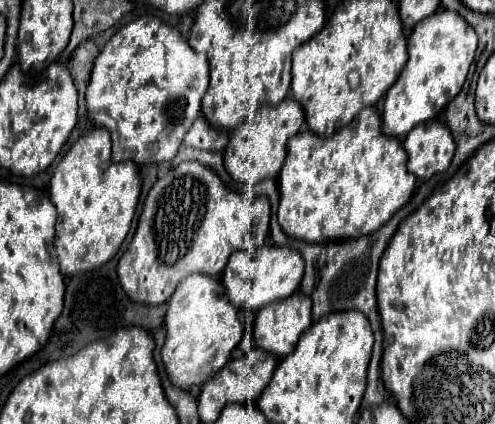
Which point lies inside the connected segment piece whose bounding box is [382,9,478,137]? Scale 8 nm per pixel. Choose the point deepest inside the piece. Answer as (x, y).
(441, 49)

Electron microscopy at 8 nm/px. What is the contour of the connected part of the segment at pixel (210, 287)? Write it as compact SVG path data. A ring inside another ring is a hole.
M202 273L188 275L178 285L168 301L164 327L166 345L162 349L162 361L170 381L182 389L192 389L214 377L214 373L226 365L232 349L242 341L244 335L238 309L230 305L222 281Z

